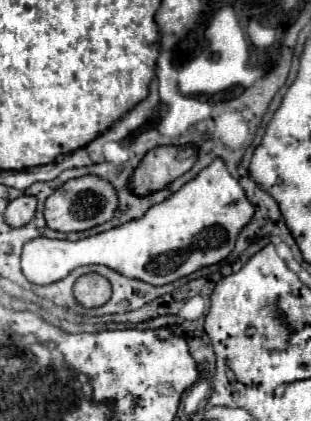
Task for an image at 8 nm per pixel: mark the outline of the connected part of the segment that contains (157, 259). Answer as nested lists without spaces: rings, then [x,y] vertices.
[[[215,159],[167,201],[153,205],[141,219],[79,241],[37,237],[25,243],[21,269],[27,281],[35,285],[61,281],[81,265],[105,265],[149,285],[167,285],[201,267],[223,261],[233,251],[237,235],[251,221],[253,211],[253,205],[247,201],[241,185],[229,175],[225,163]]]

